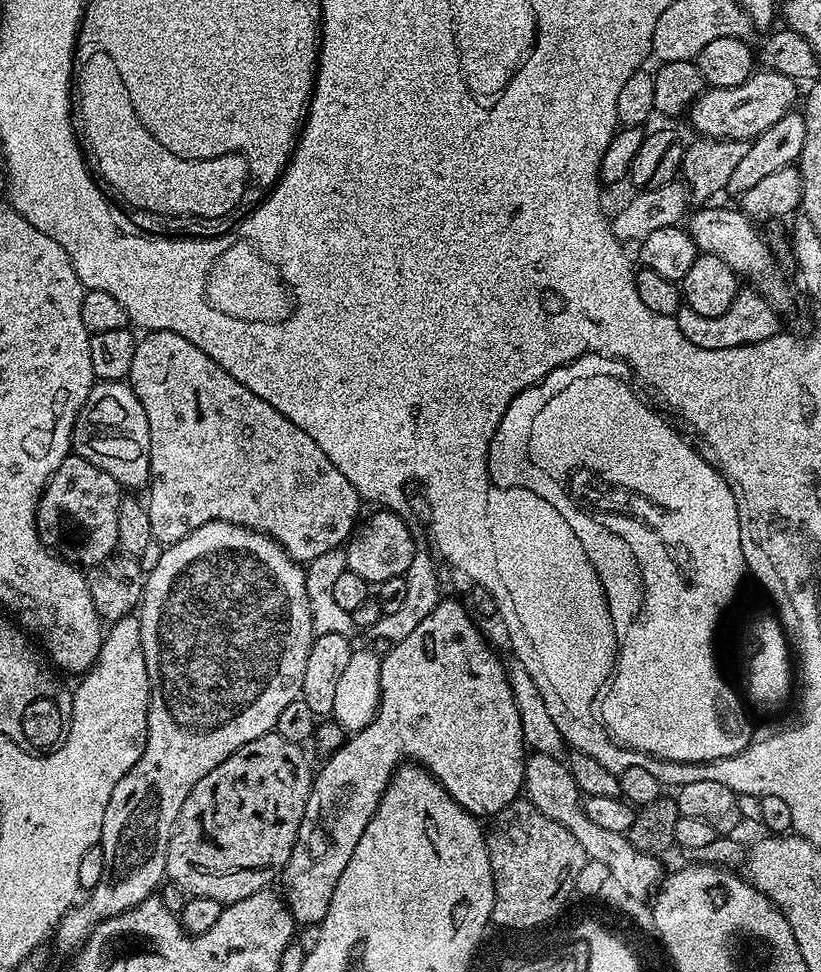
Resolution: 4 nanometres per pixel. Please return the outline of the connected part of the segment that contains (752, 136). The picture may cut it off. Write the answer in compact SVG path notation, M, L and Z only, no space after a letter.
M771 70L753 71L752 77L742 86L713 88L700 93L700 97L690 109L692 124L701 137L710 140L746 140L753 141L762 135L778 118L793 111L796 100L797 81L786 74Z

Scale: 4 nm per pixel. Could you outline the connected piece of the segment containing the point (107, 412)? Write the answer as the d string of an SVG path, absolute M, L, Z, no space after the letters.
M101 380L93 384L72 431L72 452L86 458L94 466L106 470L110 478L120 483L121 489L143 489L150 480L150 422L146 422L146 410L142 410L142 402L134 395L127 383L119 380Z

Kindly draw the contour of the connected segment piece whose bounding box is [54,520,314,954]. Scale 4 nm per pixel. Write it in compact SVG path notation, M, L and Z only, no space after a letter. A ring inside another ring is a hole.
M211 520L198 530L186 534L178 542L167 545L161 551L158 562L153 568L147 569L144 581L144 598L140 602L138 615L140 618L140 629L142 630L142 654L146 658L146 670L150 678L152 693L148 703L148 729L146 730L146 746L142 750L142 758L138 758L135 766L114 786L114 794L110 794L110 802L106 806L106 814L102 818L102 834L100 835L99 848L104 852L104 882L101 887L93 888L87 893L88 901L85 904L77 903L69 908L66 915L61 918L54 930L54 941L60 952L75 953L84 945L90 933L96 926L111 916L122 914L134 906L138 906L144 900L153 895L152 892L160 884L160 879L165 879L166 854L170 846L172 832L176 828L176 819L182 810L182 802L194 790L194 786L214 766L218 766L230 754L234 754L246 742L254 742L254 738L264 736L267 732L273 731L278 722L278 714L282 709L290 706L300 696L302 686L302 674L306 674L306 658L310 654L310 646L314 639L312 630L312 615L310 614L310 602L306 594L305 569L297 561L291 560L288 552L273 537L264 532L255 532L241 524L231 524L225 520Z

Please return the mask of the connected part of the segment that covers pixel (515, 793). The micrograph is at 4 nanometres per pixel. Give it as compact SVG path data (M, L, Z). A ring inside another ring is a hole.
M442 598L434 610L423 618L422 622L406 638L393 643L388 653L382 656L380 661L380 711L366 726L358 733L349 735L344 745L327 757L328 760L315 773L310 790L310 798L306 802L306 814L302 818L302 826L298 826L298 838L294 842L294 850L288 859L288 865L284 867L282 881L284 880L284 892L282 899L292 911L292 918L300 926L318 926L326 918L326 910L330 910L330 898L334 894L334 886L338 886L338 878L342 878L342 870L346 870L346 862L350 862L350 854L354 854L354 846L358 846L358 838L362 838L362 830L366 830L366 822L374 814L378 806L381 794L392 780L392 773L398 765L407 758L415 762L421 768L434 777L440 785L447 790L450 798L458 802L466 811L477 818L491 818L498 815L510 802L514 802L521 795L524 787L524 764L526 759L526 747L523 738L522 722L519 721L518 708L515 706L514 694L511 692L511 684L508 681L508 669L505 661L500 661L495 650L488 645L486 637L480 633L480 628L475 624L473 613L456 600Z

